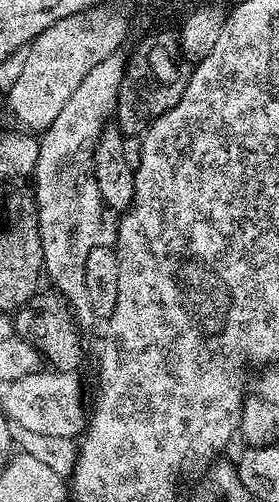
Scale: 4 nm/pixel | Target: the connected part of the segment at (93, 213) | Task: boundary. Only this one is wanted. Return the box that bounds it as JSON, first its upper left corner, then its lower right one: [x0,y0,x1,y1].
[32,51,127,321]

